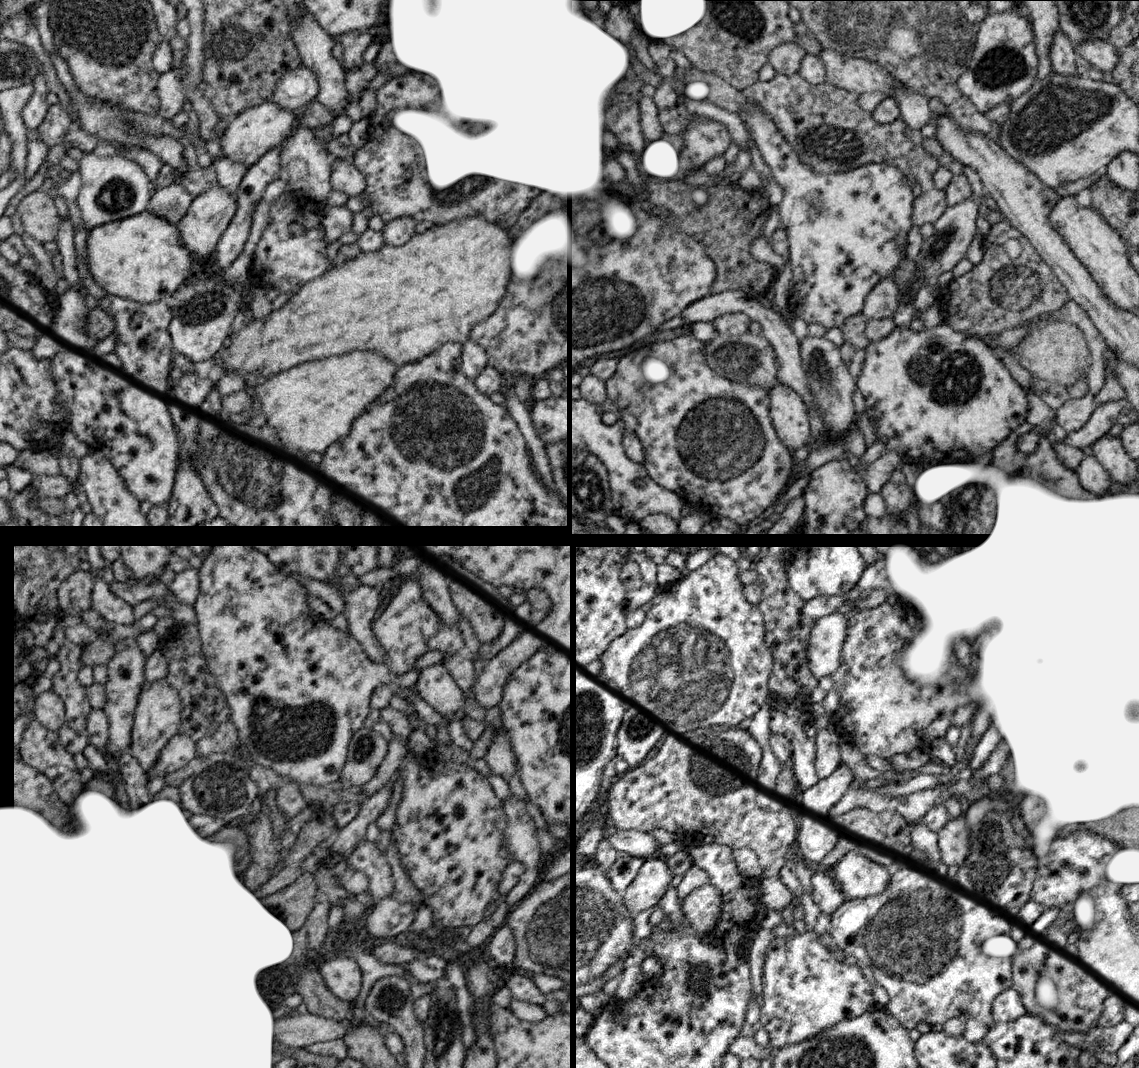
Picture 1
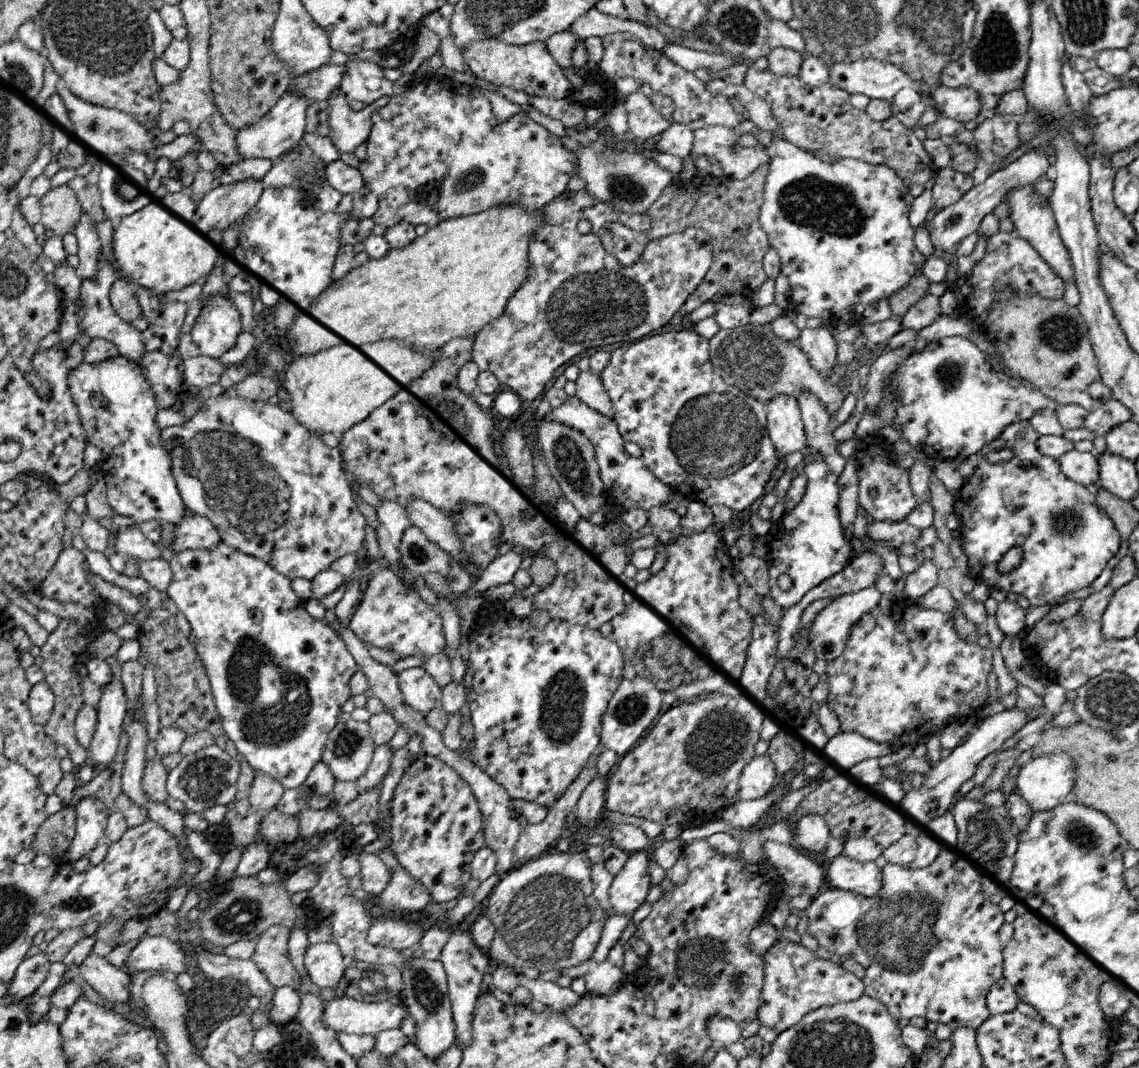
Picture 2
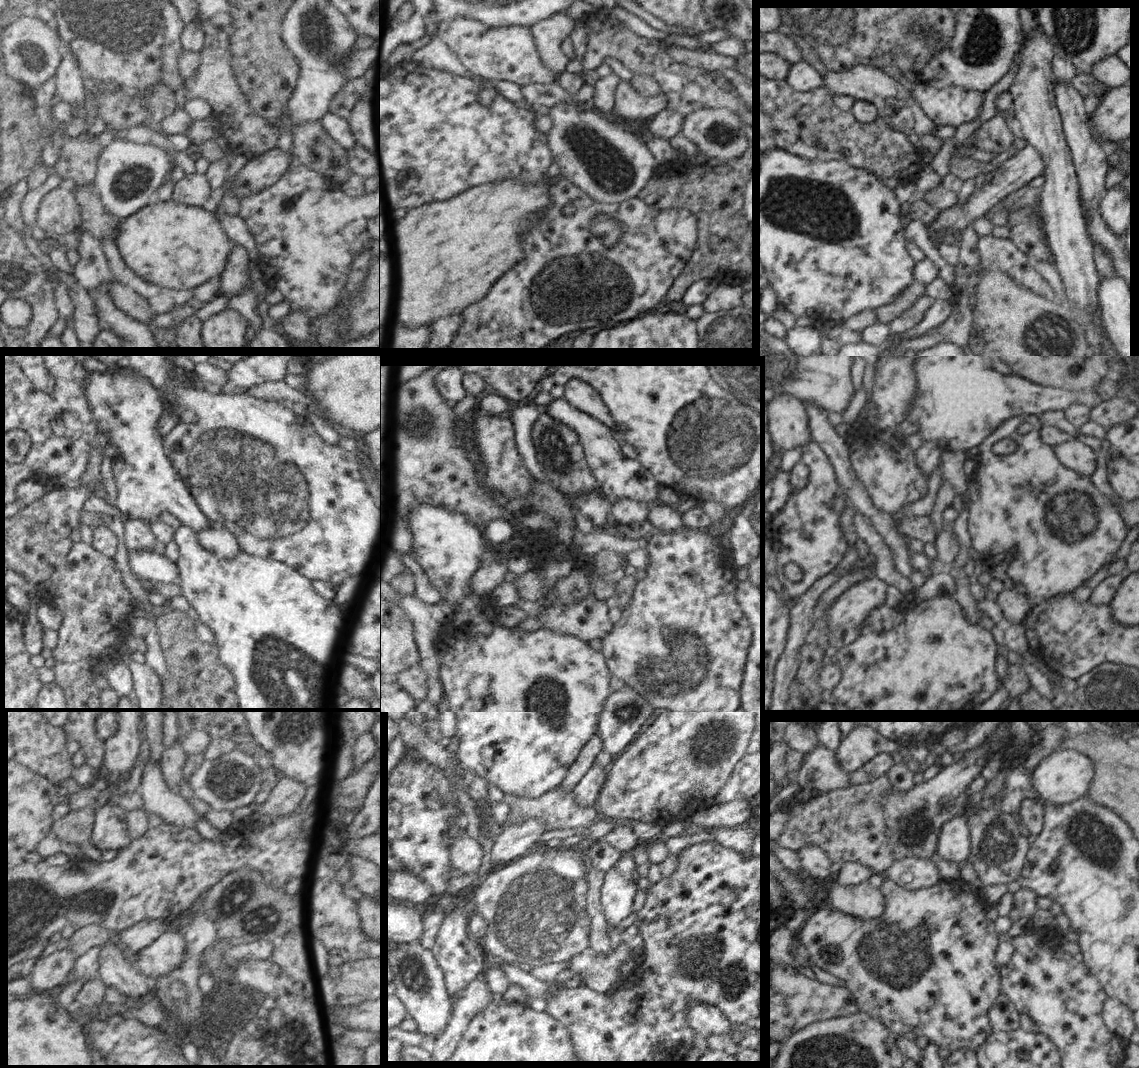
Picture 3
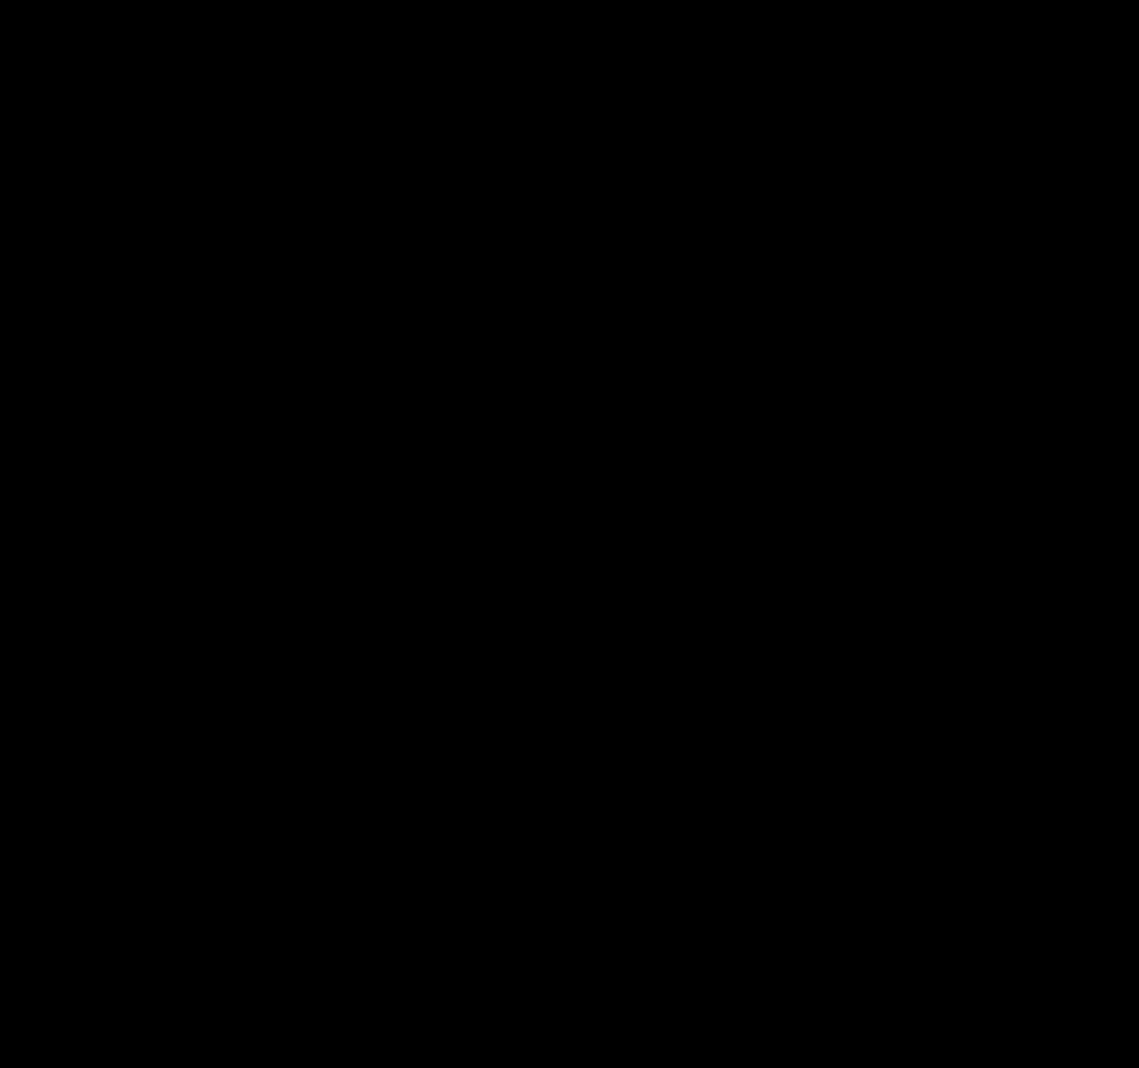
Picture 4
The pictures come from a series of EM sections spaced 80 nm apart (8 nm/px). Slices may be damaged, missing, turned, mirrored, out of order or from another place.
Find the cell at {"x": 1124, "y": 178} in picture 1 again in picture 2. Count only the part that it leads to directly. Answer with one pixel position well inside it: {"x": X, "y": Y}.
{"x": 1128, "y": 189}

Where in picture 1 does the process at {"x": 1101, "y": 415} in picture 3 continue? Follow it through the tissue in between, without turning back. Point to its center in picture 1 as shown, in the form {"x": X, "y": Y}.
{"x": 1120, "y": 412}

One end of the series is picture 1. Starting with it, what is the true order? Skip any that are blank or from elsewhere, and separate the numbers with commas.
1, 2, 3

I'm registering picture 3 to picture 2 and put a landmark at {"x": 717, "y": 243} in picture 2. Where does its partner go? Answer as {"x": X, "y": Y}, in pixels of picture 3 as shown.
{"x": 704, "y": 228}

